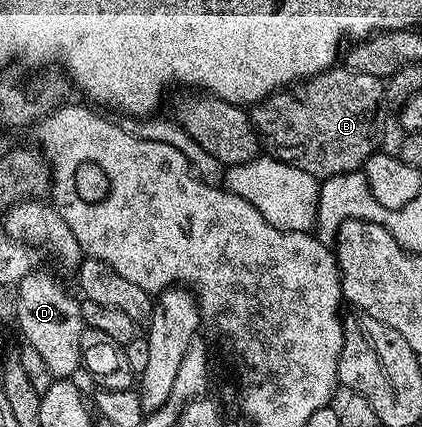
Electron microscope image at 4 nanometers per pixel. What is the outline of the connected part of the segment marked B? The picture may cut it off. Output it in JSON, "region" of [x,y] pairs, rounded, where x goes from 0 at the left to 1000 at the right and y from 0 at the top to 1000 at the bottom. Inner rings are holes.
{"region":[[[784,157],[611,239],[590,258],[592,286],[637,365],[770,419],[846,405],[884,358],[898,356],[896,281],[912,232],[915,213],[898,183]]]}

